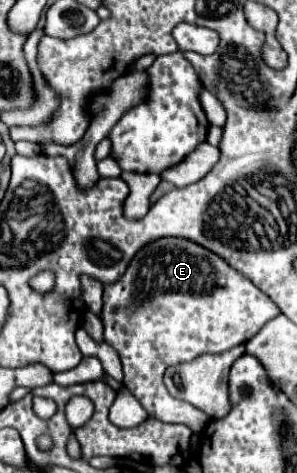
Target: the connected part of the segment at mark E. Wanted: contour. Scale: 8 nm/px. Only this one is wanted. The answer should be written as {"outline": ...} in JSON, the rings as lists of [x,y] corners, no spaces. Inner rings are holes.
{"outline":[[[158,239],[136,253],[120,281],[104,287],[104,307],[100,319],[104,323],[104,341],[120,355],[124,385],[138,397],[148,415],[168,423],[184,423],[198,433],[208,423],[206,413],[186,401],[174,399],[162,381],[164,371],[170,365],[186,363],[198,355],[224,353],[236,345],[242,345],[276,315],[280,315],[278,305],[212,251],[186,239]]]}

